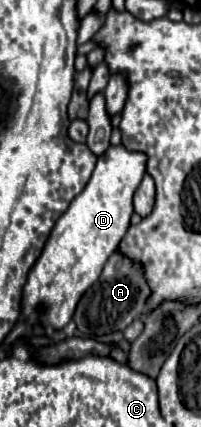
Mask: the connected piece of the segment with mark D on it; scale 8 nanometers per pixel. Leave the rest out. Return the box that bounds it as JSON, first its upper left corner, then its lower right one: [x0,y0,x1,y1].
[23,144,147,330]

